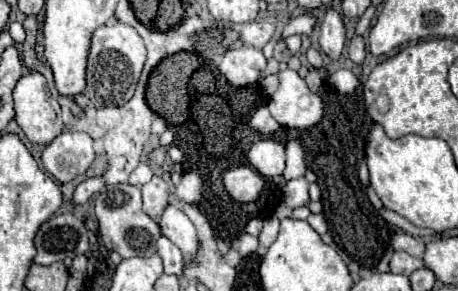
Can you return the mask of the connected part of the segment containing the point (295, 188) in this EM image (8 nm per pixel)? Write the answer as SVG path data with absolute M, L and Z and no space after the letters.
M304 177L288 181L286 187L284 187L284 191L282 191L282 197L284 197L284 203L290 209L308 205L308 201L310 201L310 197L308 197L308 181Z

